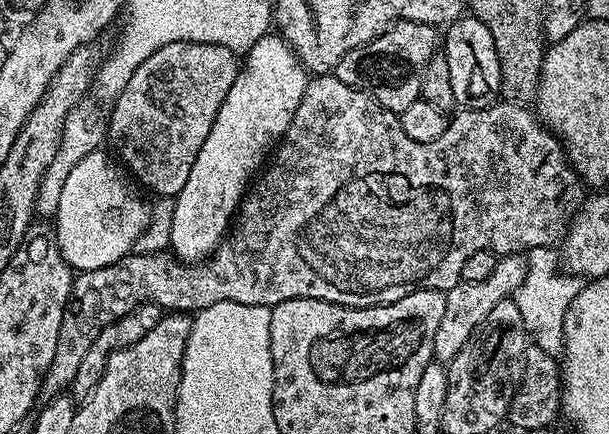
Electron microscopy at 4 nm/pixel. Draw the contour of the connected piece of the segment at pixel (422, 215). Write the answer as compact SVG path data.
M329 73L326 75L317 75L309 78L308 88L306 93L302 97L302 101L298 105L298 109L294 109L294 117L290 121L290 125L286 129L284 138L276 144L274 150L271 152L270 158L267 160L266 166L255 176L254 182L249 186L245 196L240 201L240 206L230 224L230 230L227 236L220 240L220 244L216 246L216 250L208 256L206 262L203 265L185 265L181 260L177 259L175 255L164 251L152 251L149 255L136 255L137 253L130 253L126 257L122 257L118 261L114 261L110 265L106 265L102 269L90 269L89 271L81 271L73 278L72 292L68 295L68 304L64 307L64 316L62 317L62 325L58 329L58 345L54 348L54 361L50 361L50 365L46 369L44 379L40 382L40 394L44 397L51 397L53 395L59 395L67 392L71 388L74 381L74 373L78 373L78 365L82 362L82 357L86 357L86 349L90 349L90 345L94 345L94 341L98 337L98 333L106 325L110 325L114 321L118 321L122 317L126 317L126 313L130 313L136 307L142 306L144 303L156 303L161 309L168 313L195 313L206 309L210 305L218 305L222 301L235 301L242 305L262 305L263 307L274 308L277 307L282 301L290 301L291 299L321 299L327 303L337 303L343 307L380 307L384 303L393 303L398 301L402 297L406 297L410 293L415 291L442 291L447 292L450 289L454 289L454 285L458 285L462 282L462 265L466 265L466 257L474 257L474 253L479 251L491 251L493 255L497 257L503 257L516 252L524 253L529 248L536 246L551 247L557 244L560 240L565 238L568 232L569 224L572 222L574 216L581 210L582 204L586 198L585 184L582 182L579 175L577 175L575 169L568 161L568 153L564 149L563 143L540 122L539 118L527 106L510 103L507 101L497 101L490 107L483 107L482 109L460 109L455 112L448 120L448 127L442 133L442 137L438 137L438 141L430 141L429 143L422 143L420 141L414 141L410 137L406 137L406 133L402 129L400 124L400 117L397 112L386 109L382 104L372 98L366 91L360 90L358 87L351 87L346 85L343 81L336 76L335 73Z

